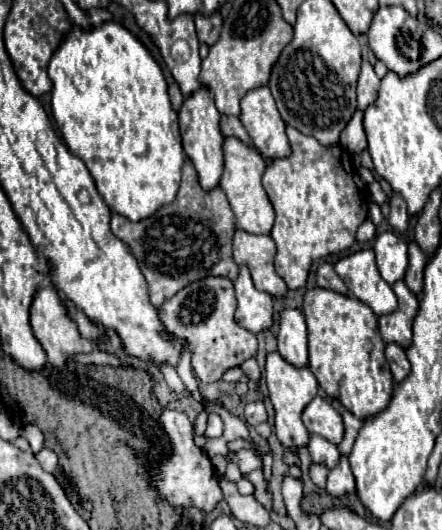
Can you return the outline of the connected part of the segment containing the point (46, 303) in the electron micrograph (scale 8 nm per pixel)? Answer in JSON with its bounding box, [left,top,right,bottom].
[30,283,92,367]

